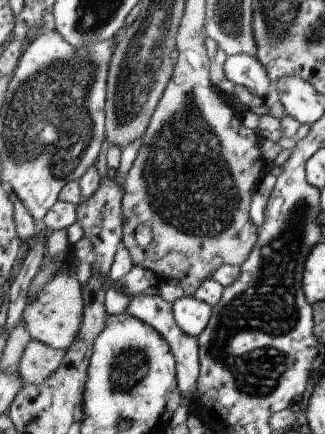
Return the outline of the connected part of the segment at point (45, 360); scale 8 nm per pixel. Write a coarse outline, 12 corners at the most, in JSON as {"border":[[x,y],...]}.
{"border":[[33,339],[18,372],[40,385],[61,369],[67,350]]}

